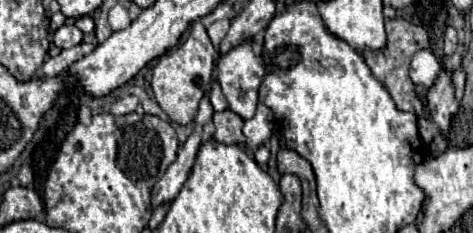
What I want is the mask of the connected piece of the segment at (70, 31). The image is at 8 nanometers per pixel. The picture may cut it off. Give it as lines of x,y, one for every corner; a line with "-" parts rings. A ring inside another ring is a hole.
70,22
70,24
64,24
62,28
56,30
56,34
54,34
54,44
56,44
58,48
72,48
72,46
76,46
76,44
82,42
82,36
84,36
82,30
76,28
76,26

